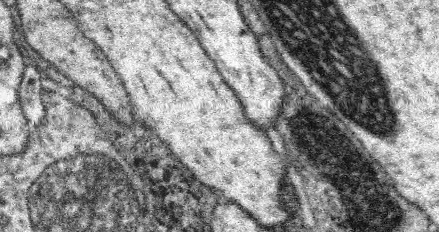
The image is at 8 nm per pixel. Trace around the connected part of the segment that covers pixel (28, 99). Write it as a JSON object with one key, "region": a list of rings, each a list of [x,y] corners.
{"region":[[[25,65],[18,87],[20,106],[31,127],[44,118],[45,108],[42,102],[41,75],[43,71],[31,65]]]}

